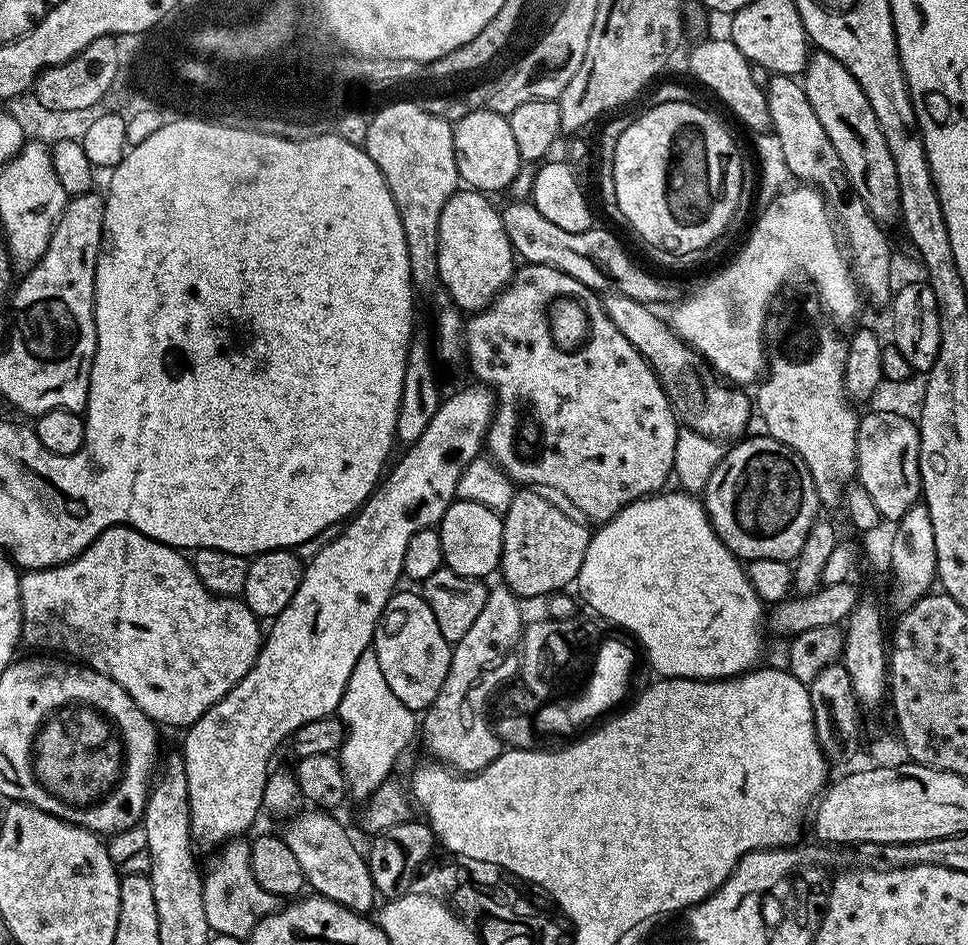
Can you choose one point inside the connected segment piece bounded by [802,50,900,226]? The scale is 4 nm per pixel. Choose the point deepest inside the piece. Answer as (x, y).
(842, 107)

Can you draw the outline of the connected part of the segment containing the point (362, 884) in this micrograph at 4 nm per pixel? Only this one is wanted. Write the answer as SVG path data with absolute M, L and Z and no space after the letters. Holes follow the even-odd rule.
M304 810L291 817L282 829L286 846L298 858L307 887L315 895L325 896L350 910L371 913L372 903L378 900L374 882L370 878L368 862L363 851L356 849L352 836L324 810ZM312 811L312 812L308 812Z

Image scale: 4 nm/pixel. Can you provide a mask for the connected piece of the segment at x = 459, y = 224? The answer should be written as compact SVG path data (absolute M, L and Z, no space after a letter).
M457 190L438 219L440 283L464 314L483 313L508 287L518 267L518 257L500 217L501 209L488 200L482 192Z

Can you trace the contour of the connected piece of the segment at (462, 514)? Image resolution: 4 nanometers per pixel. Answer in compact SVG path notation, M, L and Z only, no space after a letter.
M459 498L453 500L438 525L444 555L443 567L466 578L488 578L491 572L495 573L500 567L503 525L501 513L482 506L482 502L470 502Z

